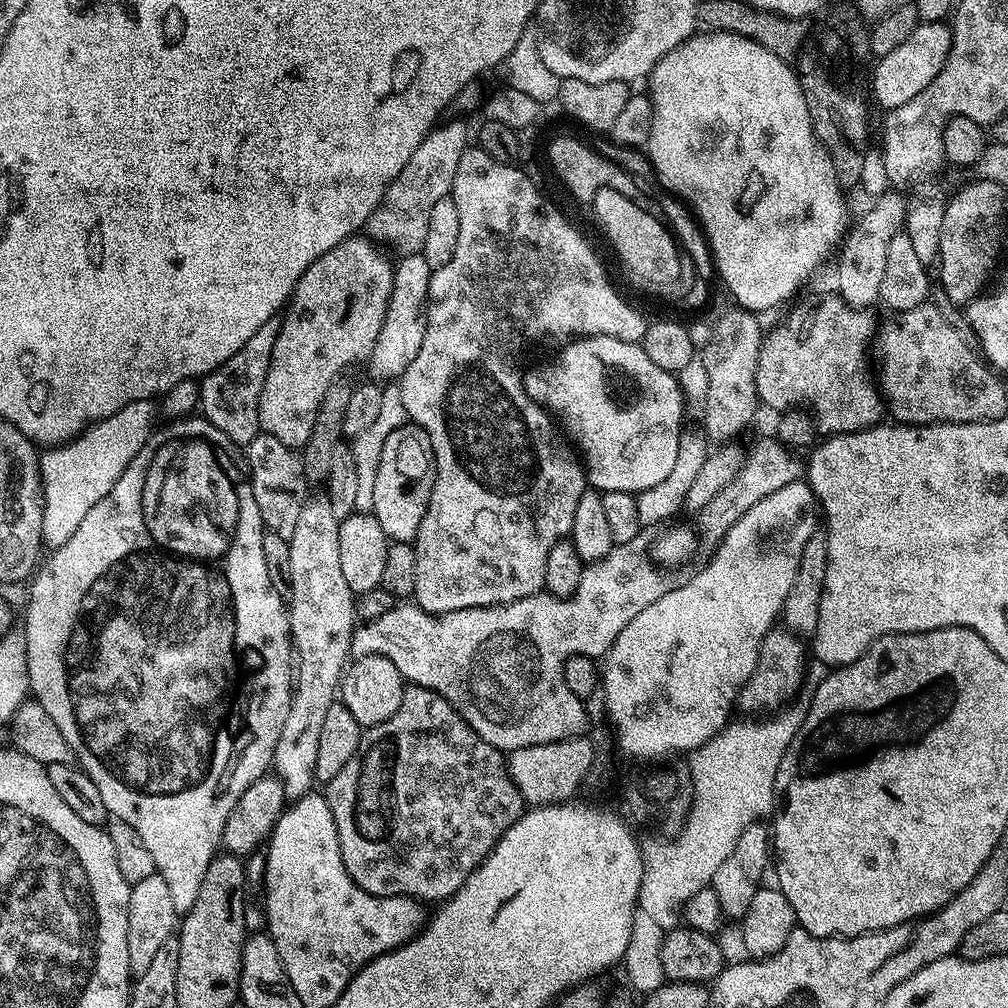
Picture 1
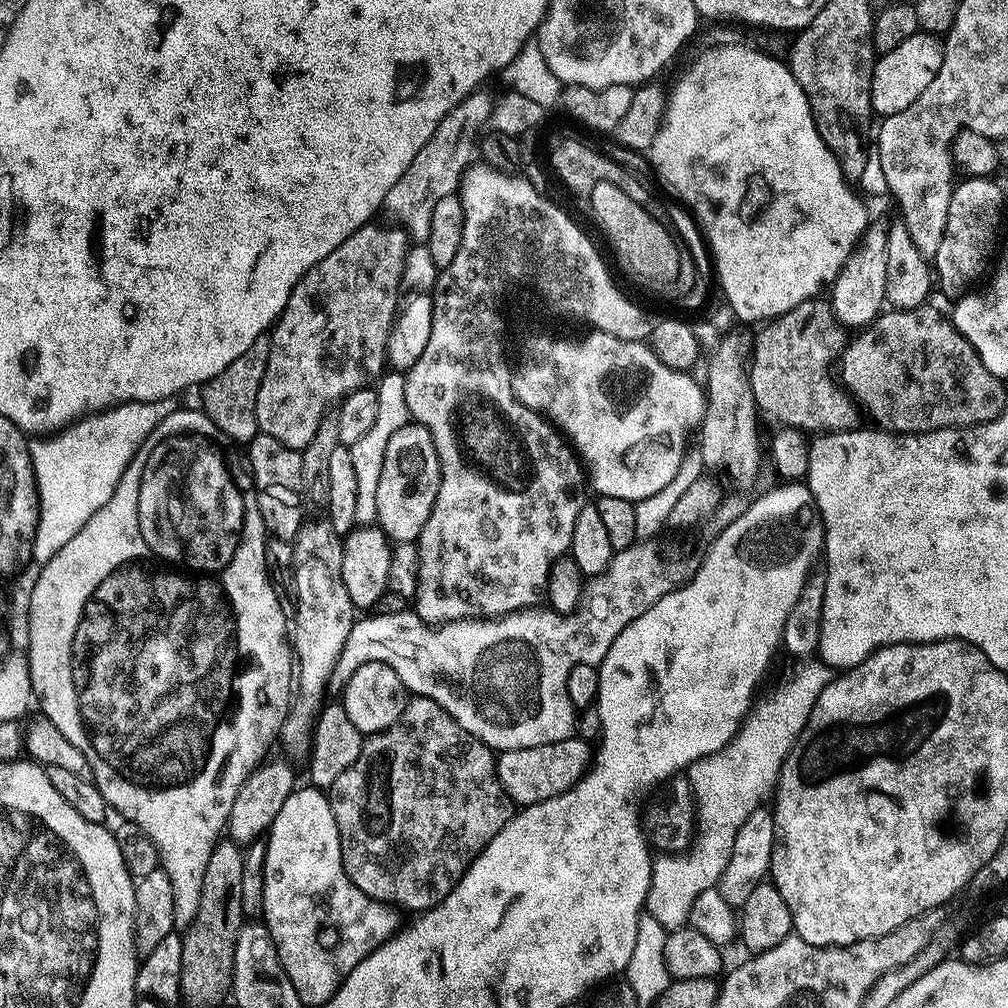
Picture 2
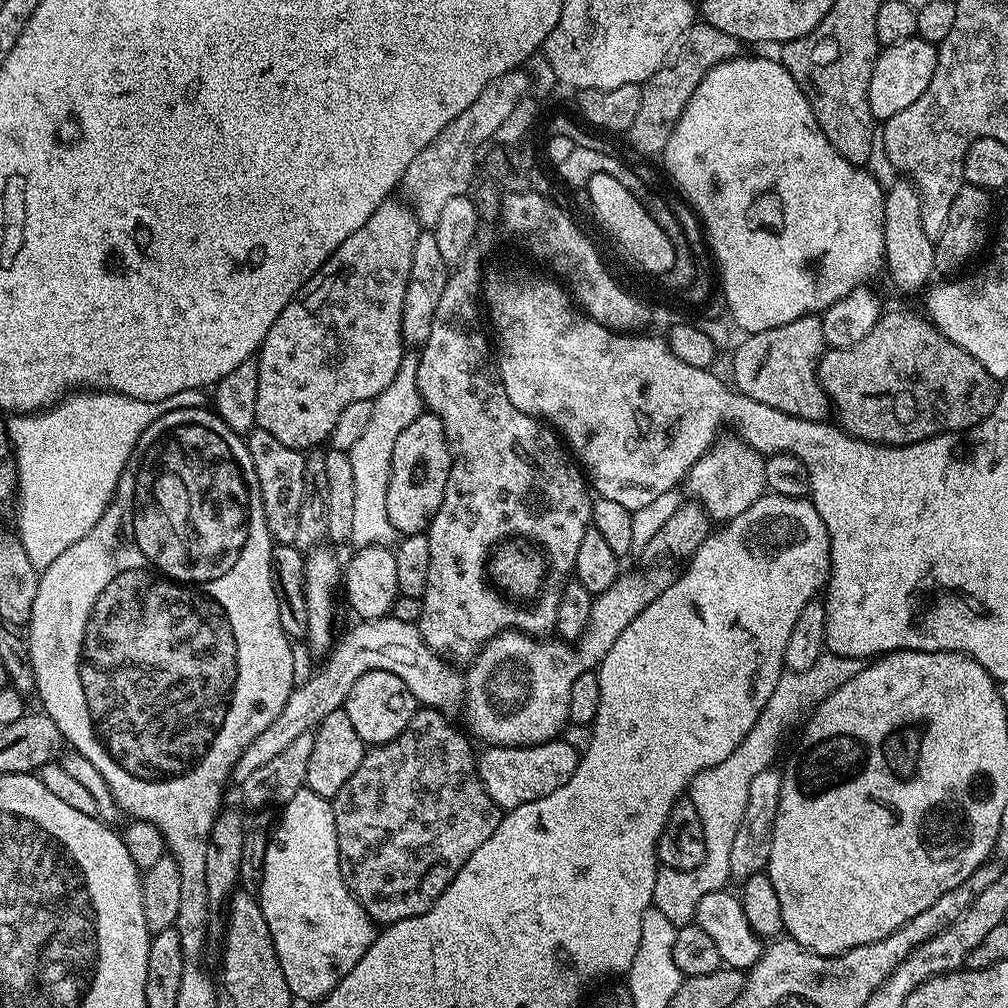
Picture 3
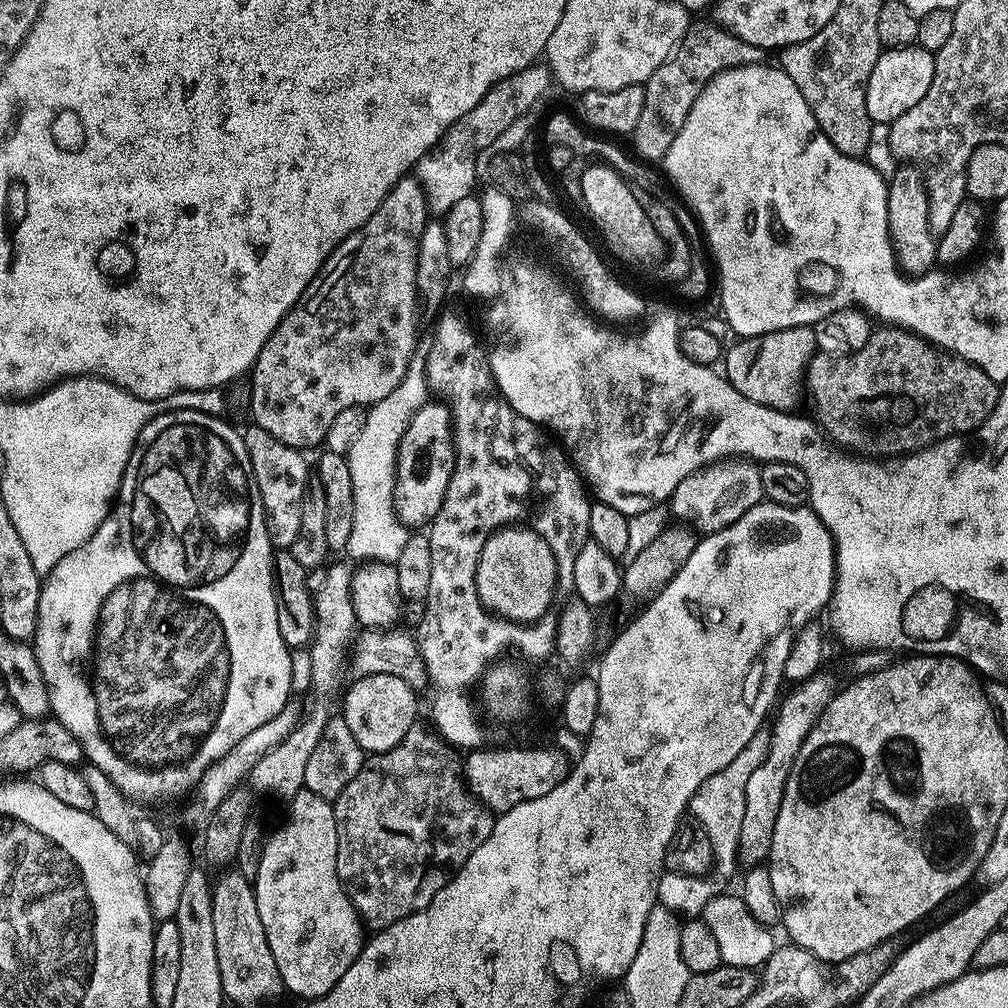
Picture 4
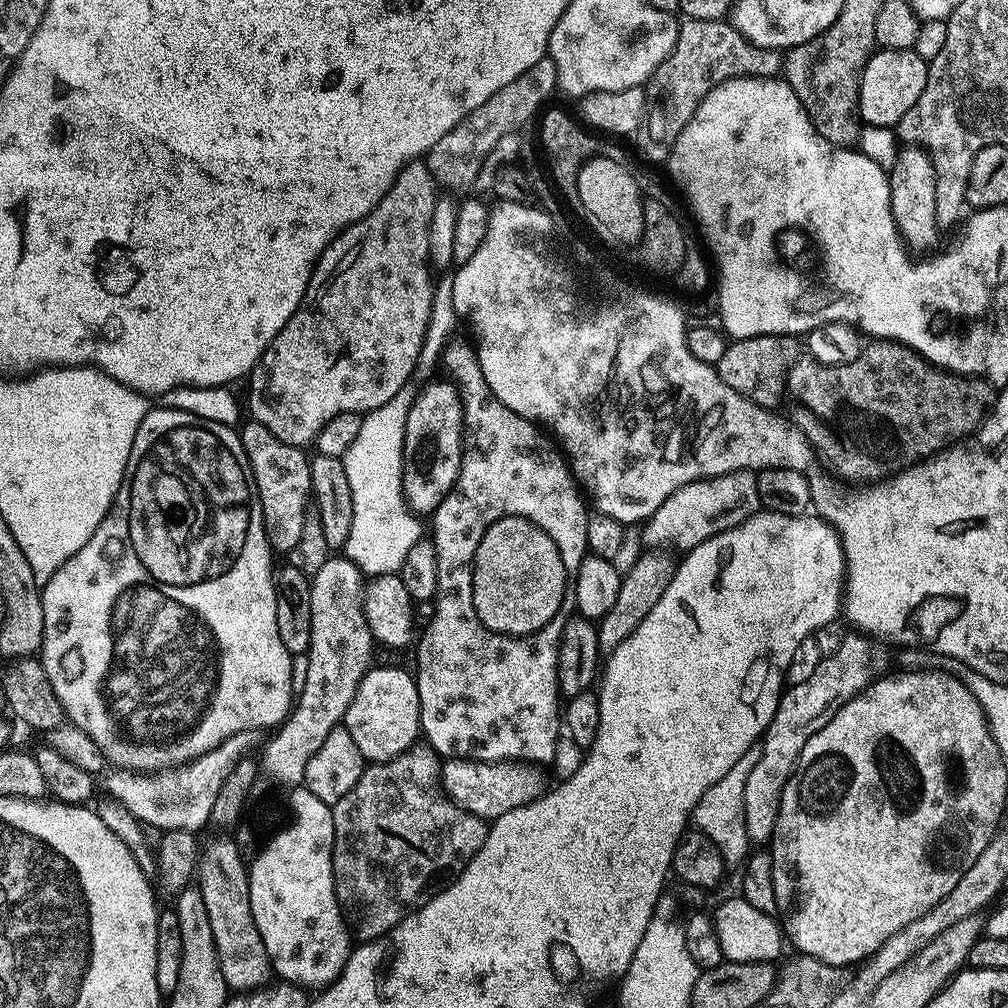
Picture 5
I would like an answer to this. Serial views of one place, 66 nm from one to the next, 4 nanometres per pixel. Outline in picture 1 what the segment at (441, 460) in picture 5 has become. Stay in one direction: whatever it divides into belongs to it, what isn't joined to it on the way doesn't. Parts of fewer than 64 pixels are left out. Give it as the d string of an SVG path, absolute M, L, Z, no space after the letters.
M406 422L398 430L386 438L386 446L382 446L382 462L378 466L378 475L374 482L374 502L371 515L375 516L378 526L388 535L392 542L412 542L418 534L418 526L422 526L422 518L426 514L426 506L430 502L430 494L436 477L436 466L430 451L430 438L426 430L418 425Z

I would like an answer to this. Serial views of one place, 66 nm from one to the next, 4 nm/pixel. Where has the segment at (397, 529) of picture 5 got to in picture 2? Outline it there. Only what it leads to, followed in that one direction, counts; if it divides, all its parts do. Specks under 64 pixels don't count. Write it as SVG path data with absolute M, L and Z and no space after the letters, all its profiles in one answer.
M388 370L379 377L375 385L378 394L378 415L376 415L374 426L358 442L350 445L352 457L354 458L354 474L358 482L358 506L354 510L354 518L357 525L372 526L376 524L376 507L378 506L378 478L382 478L382 462L386 442L394 434L394 430L402 430L410 422L408 406L406 404L406 382L405 373L400 370Z

